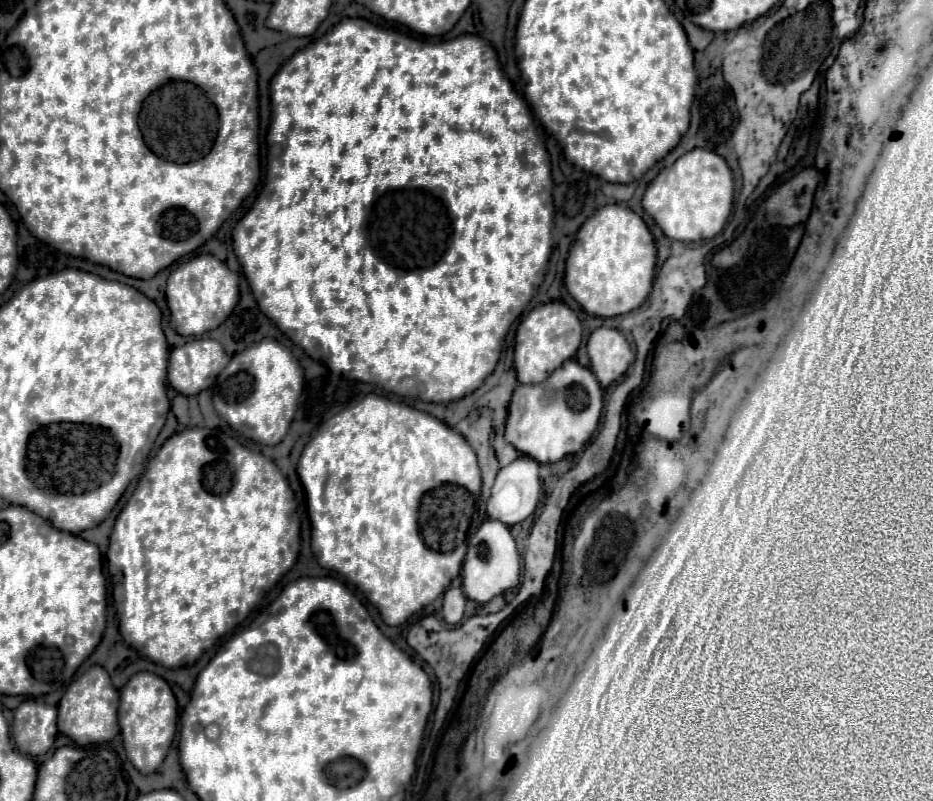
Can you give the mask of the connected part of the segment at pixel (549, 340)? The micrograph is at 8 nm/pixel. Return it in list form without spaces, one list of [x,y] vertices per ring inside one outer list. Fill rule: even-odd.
[[[551,301],[537,305],[517,327],[515,335],[515,371],[519,383],[533,385],[549,377],[551,371],[561,367],[571,359],[581,343],[581,321],[579,317],[561,301]]]

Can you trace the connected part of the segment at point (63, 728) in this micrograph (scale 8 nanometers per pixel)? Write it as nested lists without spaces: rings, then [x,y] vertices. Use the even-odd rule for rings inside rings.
[[[95,665],[89,671],[85,671],[77,681],[73,681],[65,695],[61,697],[57,727],[63,735],[73,739],[81,747],[91,743],[105,743],[119,733],[117,705],[119,705],[117,689],[113,687],[107,671]]]

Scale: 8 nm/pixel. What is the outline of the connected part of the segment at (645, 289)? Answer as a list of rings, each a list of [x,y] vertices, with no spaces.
[[[605,205],[575,235],[565,267],[565,287],[591,315],[623,315],[637,309],[651,293],[655,259],[655,241],[643,219],[629,207]]]

